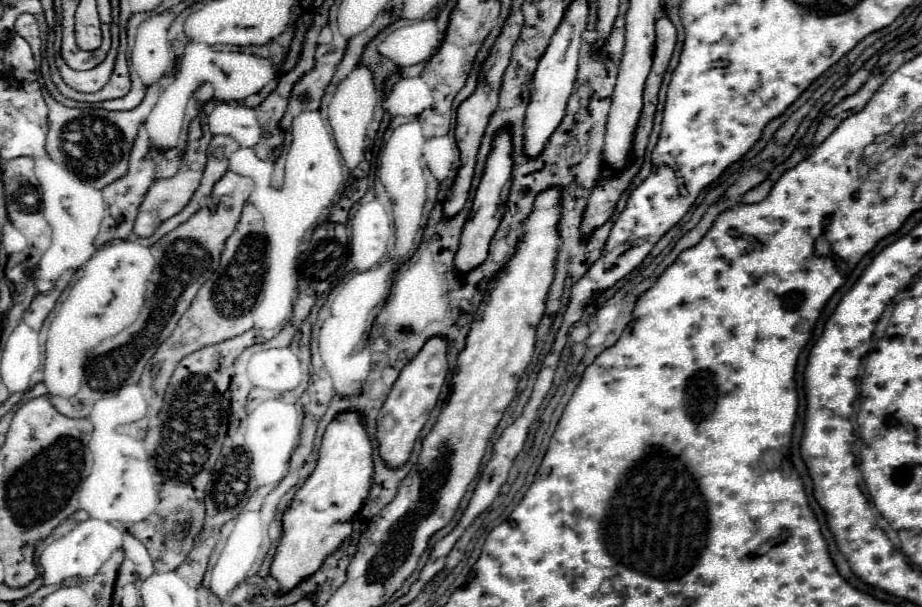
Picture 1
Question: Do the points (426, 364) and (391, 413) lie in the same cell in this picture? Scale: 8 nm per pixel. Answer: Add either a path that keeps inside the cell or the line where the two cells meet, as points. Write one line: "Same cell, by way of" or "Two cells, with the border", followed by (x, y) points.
Same cell, by way of (415, 389)

